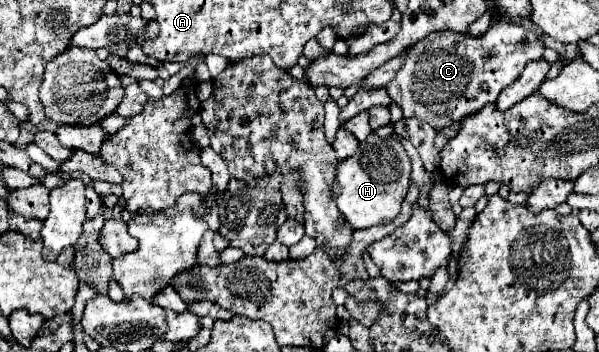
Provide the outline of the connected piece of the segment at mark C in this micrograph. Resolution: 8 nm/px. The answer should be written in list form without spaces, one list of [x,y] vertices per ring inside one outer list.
[[[494,20],[480,38],[460,32],[436,32],[410,48],[402,70],[386,88],[404,110],[404,118],[416,116],[440,130],[494,102],[520,76],[526,62],[542,58],[544,48],[534,30],[530,36],[528,30],[506,20]]]

